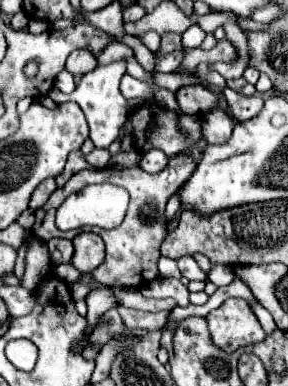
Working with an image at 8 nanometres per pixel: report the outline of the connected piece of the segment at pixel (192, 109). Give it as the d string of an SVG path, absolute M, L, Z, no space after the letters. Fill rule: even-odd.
M185 86L177 90L177 102L183 110L183 114L197 116L207 114L211 110L219 108L219 94L211 92L205 86Z

